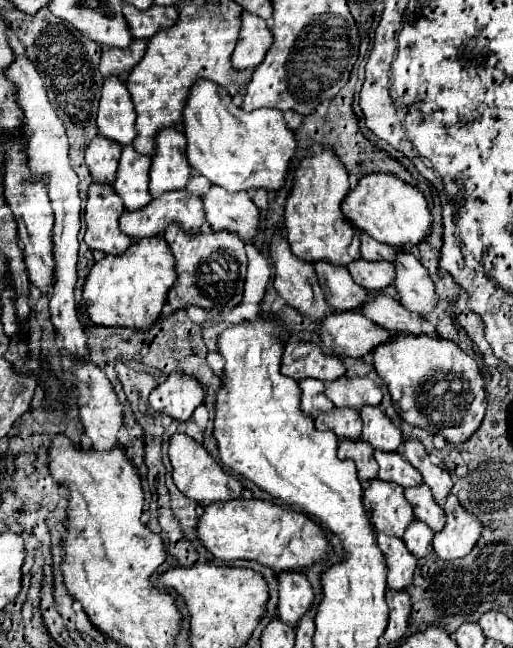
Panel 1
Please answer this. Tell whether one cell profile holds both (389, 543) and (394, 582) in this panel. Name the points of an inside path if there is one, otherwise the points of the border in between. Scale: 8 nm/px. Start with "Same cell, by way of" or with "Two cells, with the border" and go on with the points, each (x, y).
Same cell, by way of (393, 562)

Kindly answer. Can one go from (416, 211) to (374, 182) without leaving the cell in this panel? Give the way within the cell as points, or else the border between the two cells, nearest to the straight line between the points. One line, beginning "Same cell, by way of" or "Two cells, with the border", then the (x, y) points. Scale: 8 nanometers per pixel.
Same cell, by way of (414, 209)

